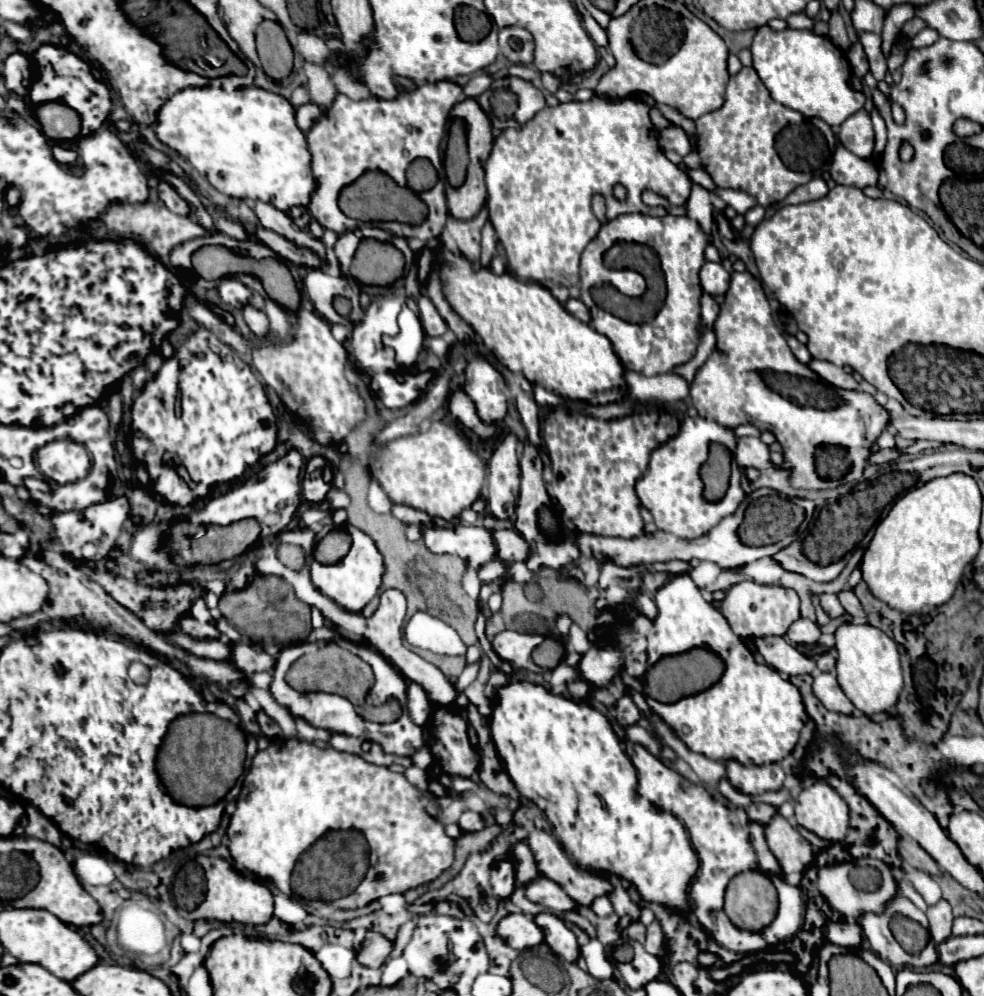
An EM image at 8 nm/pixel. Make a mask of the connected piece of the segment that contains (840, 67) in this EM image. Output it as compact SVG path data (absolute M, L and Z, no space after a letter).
M762 26L756 30L754 42L752 42L752 58L754 58L754 70L758 72L760 80L770 90L772 98L796 112L802 112L804 116L812 118L818 116L830 126L840 126L848 116L858 112L864 106L864 94L850 88L848 78L851 78L850 66L844 52L836 48L826 36L818 36L812 30L782 30L774 32L768 26Z

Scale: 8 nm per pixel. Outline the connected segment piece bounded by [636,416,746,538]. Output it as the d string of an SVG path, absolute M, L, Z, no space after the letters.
M686 416L680 424L680 432L652 452L648 472L636 484L636 494L642 500L642 506L648 508L650 514L654 516L654 522L660 530L672 532L680 538L700 538L706 532L710 532L724 516L736 512L736 508L742 504L746 494L740 486L742 474L738 474L736 462L732 466L728 492L724 494L724 498L718 502L708 502L702 496L704 482L700 478L700 466L706 462L710 442L718 442L726 448L734 448L736 436L730 428L720 426L712 420L704 420L700 416L696 418Z

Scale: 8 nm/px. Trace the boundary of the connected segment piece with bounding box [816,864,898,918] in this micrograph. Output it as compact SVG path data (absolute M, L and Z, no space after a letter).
M828 864L818 868L818 890L828 900L828 904L842 916L858 918L862 912L882 912L886 902L894 898L898 886L888 870L882 866L882 880L874 892L862 892L850 886L848 864Z

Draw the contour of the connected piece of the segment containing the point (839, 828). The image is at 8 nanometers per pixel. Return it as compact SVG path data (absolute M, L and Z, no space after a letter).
M814 782L804 788L796 800L796 822L822 840L840 842L848 832L848 806L826 784Z

